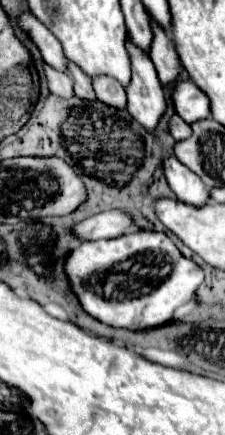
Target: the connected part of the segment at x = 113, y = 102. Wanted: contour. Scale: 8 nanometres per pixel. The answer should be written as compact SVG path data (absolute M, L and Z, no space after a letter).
M94 78L94 92L100 102L104 102L110 108L116 110L126 110L128 108L128 98L124 86L116 82L114 78Z

